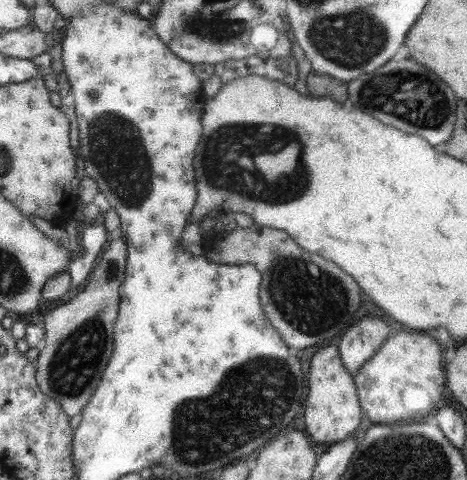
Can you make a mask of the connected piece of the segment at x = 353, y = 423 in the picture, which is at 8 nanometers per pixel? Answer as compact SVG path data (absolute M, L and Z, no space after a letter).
M327 346L319 350L309 364L307 372L307 398L304 400L303 424L311 440L319 444L339 443L348 438L357 426L361 426L361 410L357 404L357 389L353 376L342 364L341 353L337 346Z

